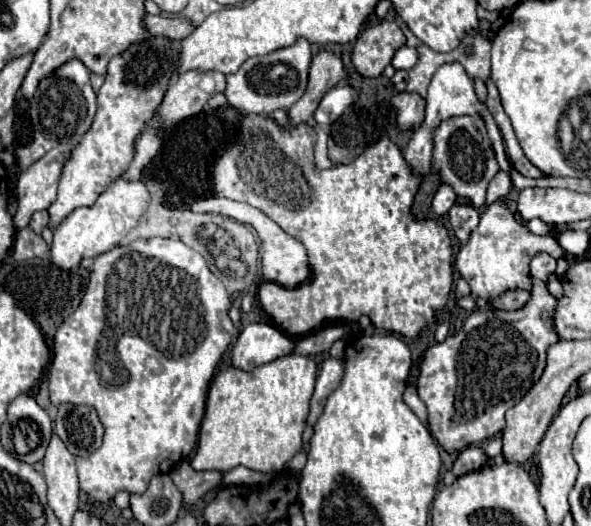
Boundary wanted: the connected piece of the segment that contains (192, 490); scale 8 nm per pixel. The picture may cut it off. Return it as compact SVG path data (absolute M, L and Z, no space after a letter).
M183 460L179 462L171 472L169 472L171 480L175 482L175 486L179 486L185 504L193 504L197 498L201 498L205 492L211 490L211 486L219 486L223 472L211 470L211 472L195 472L191 470L189 462Z

